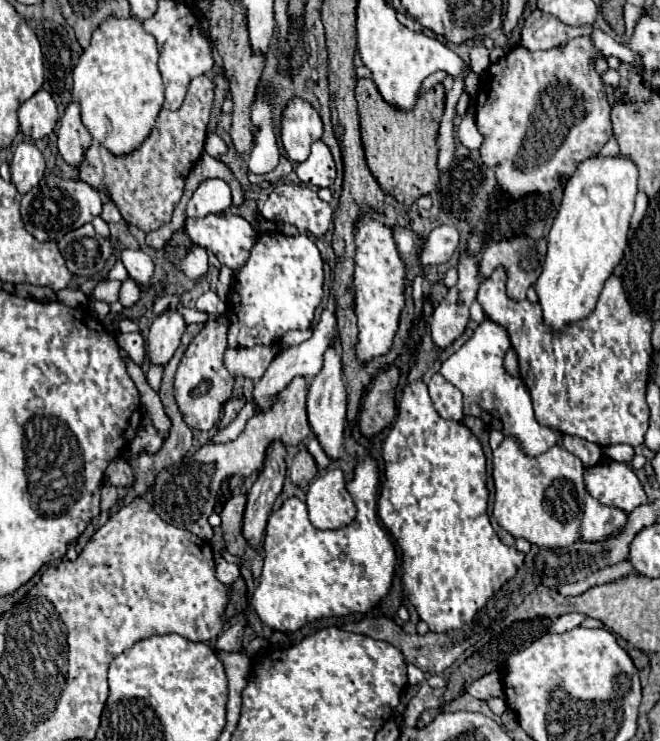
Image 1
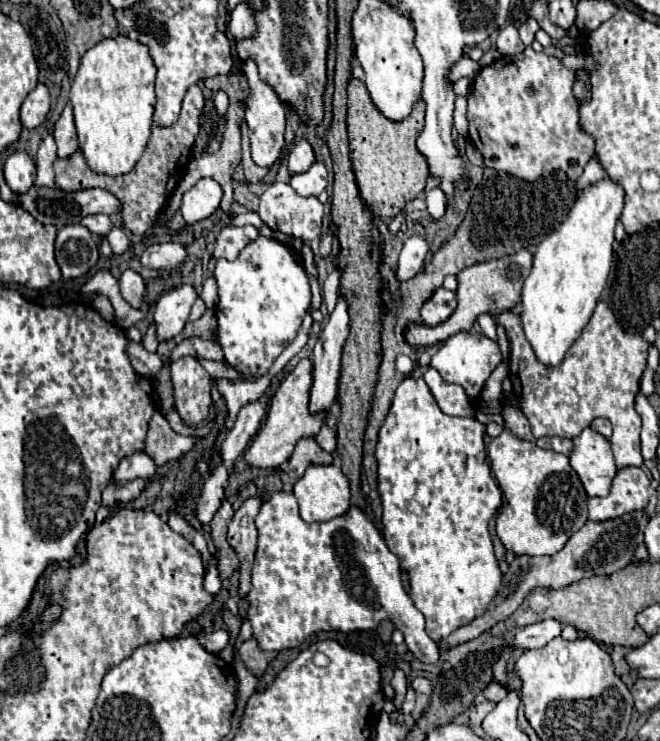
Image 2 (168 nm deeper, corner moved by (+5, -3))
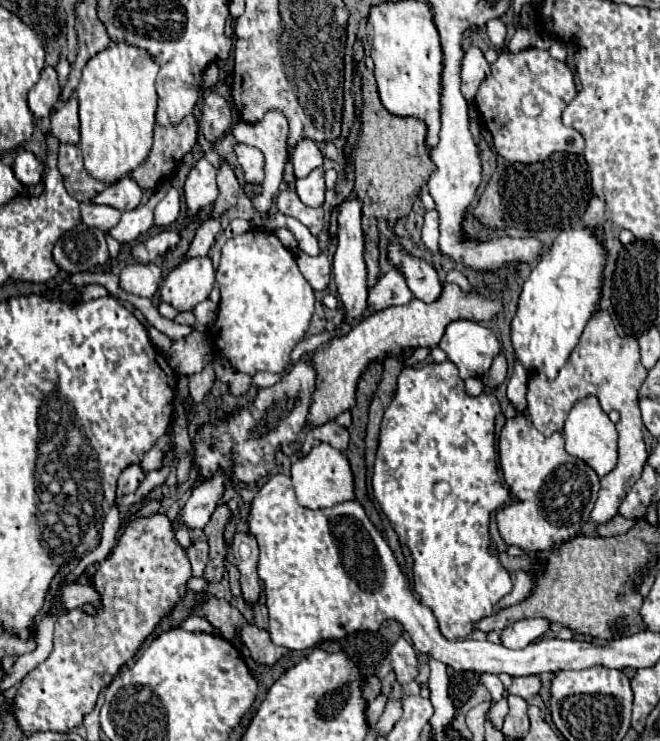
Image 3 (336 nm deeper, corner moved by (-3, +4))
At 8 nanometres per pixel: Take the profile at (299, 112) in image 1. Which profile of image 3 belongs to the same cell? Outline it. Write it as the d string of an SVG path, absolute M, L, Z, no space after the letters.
M303 139L293 149L291 163L293 163L293 169L295 169L295 177L299 179L299 177L307 177L313 169L321 167L323 165L323 155L313 141Z

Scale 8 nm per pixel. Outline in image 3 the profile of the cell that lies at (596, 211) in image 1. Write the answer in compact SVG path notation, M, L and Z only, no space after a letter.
M585 227L561 231L551 249L541 255L537 267L525 281L517 313L511 321L511 343L515 359L525 371L535 371L555 379L579 343L579 337L591 319L601 295L601 277L605 269L605 245Z

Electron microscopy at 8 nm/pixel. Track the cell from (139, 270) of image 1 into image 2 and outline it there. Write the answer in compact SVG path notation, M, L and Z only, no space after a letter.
M113 228L107 234L107 240L109 240L115 256L121 256L129 248L129 238L127 238L127 232L123 228Z

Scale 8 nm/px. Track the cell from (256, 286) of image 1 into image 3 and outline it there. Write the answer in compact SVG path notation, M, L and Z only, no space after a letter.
M249 229L223 245L217 283L221 289L219 313L211 331L207 331L215 351L239 373L281 373L315 311L315 291L301 275L293 253L281 245L275 233Z

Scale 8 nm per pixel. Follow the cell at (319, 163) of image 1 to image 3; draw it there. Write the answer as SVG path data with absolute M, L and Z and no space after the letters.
M315 169L309 177L297 179L297 195L309 207L321 207L325 201L323 169Z

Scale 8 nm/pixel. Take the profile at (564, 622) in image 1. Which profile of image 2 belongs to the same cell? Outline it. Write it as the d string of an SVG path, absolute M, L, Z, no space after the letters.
M541 620L541 622L535 622L531 626L521 628L515 634L513 648L523 648L523 650L541 648L547 642L551 642L553 638L561 636L561 630L563 630L563 624L557 622L557 620Z

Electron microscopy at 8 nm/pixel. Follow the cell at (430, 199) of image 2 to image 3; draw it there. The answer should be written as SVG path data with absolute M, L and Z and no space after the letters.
M437 211L425 213L425 221L423 221L423 229L421 229L421 241L429 253L437 253L437 247L439 247L439 215L437 215Z

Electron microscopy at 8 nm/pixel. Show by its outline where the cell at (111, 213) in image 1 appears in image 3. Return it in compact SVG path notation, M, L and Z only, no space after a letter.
M81 203L81 221L87 227L97 227L101 231L109 231L115 227L121 219L121 211L107 207L107 205L97 205L97 203Z

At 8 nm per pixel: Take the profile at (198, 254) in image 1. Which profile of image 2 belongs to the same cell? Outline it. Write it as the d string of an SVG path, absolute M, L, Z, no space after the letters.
M177 242L153 244L141 254L141 264L155 270L175 270L187 262L187 252Z

